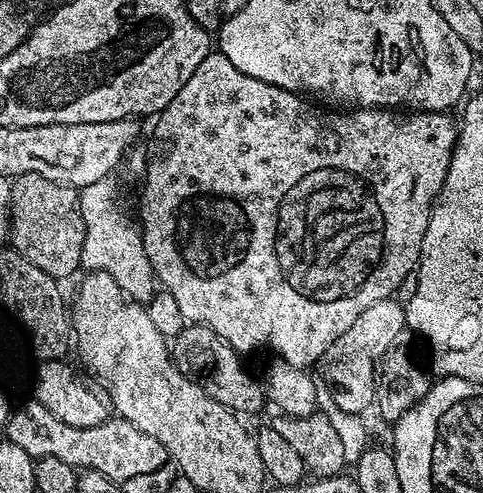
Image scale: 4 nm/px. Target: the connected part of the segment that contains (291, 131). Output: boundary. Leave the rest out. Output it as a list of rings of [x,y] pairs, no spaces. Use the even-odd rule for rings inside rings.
[[[212,52],[207,54],[205,60],[201,60],[201,65],[197,67],[197,72],[193,72],[193,76],[189,76],[189,80],[185,80],[181,92],[177,92],[177,96],[173,96],[173,100],[169,100],[166,108],[160,110],[154,119],[154,122],[156,122],[155,127],[151,130],[151,159],[147,162],[147,175],[143,178],[143,199],[139,202],[140,219],[138,218],[141,223],[145,256],[149,256],[149,264],[155,270],[158,285],[171,293],[173,300],[177,300],[178,306],[181,307],[183,319],[188,323],[204,326],[213,332],[217,332],[217,336],[224,338],[232,348],[240,352],[255,350],[258,346],[263,346],[267,342],[268,348],[275,353],[275,356],[302,370],[311,368],[314,362],[318,363],[322,359],[323,353],[333,344],[333,340],[337,340],[337,336],[345,333],[353,324],[353,320],[357,320],[357,316],[361,316],[361,312],[365,312],[365,308],[392,297],[405,276],[408,276],[411,270],[418,267],[423,252],[425,228],[429,228],[431,209],[434,208],[435,200],[439,197],[439,190],[445,184],[445,176],[449,172],[449,164],[455,151],[455,141],[459,135],[456,119],[454,117],[451,119],[452,115],[450,113],[441,110],[400,112],[395,108],[351,108],[344,112],[339,108],[324,108],[322,105],[319,105],[319,107],[314,106],[314,104],[319,105],[314,101],[304,100],[296,91],[277,88],[273,84],[265,84],[265,80],[245,76],[245,72],[233,68],[233,64],[229,64],[229,60],[221,53]]]

